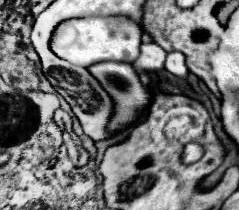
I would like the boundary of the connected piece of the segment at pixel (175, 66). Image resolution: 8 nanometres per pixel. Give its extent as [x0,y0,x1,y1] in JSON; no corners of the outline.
[166,52,190,78]

